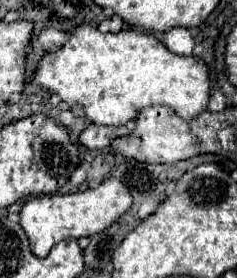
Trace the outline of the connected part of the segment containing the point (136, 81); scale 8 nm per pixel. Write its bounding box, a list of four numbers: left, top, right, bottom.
[33,24,211,126]

